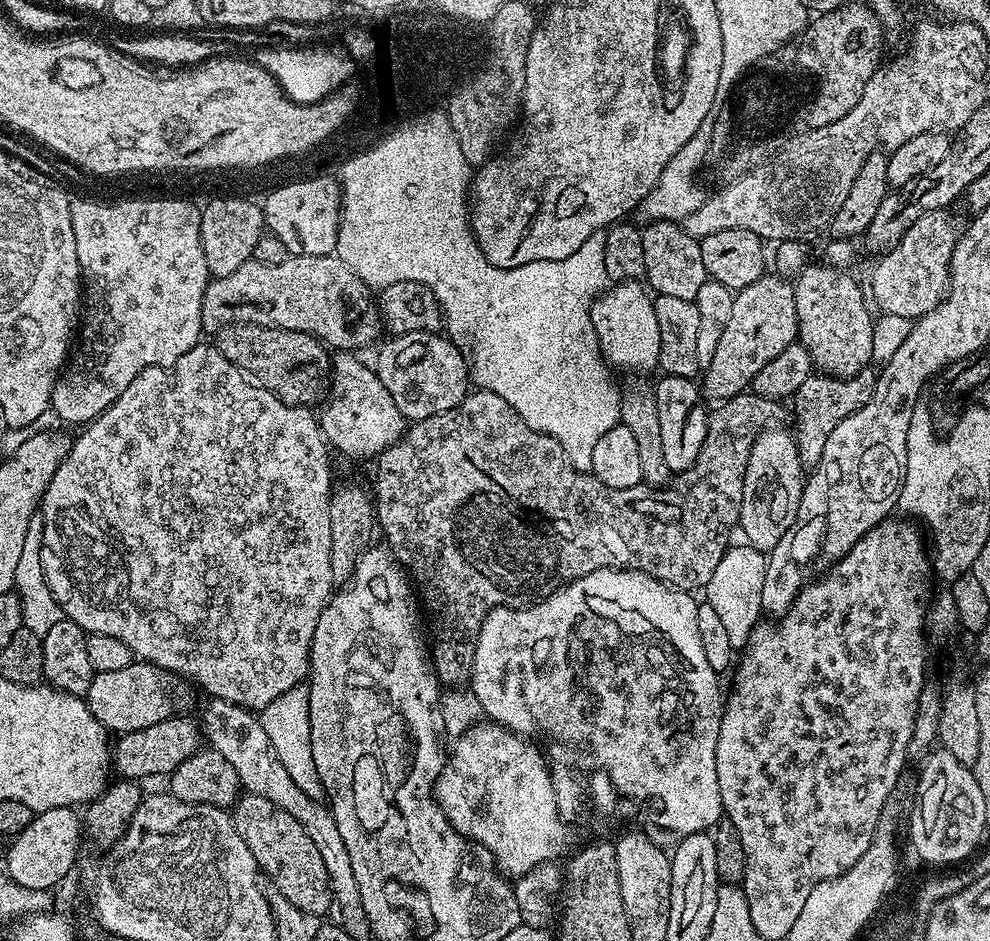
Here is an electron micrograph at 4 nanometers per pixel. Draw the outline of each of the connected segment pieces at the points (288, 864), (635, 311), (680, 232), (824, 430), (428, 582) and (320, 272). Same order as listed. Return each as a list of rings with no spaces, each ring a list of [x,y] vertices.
[[[251,794],[241,795],[230,815],[238,834],[242,834],[246,846],[250,846],[250,854],[254,854],[257,869],[272,879],[271,887],[298,910],[313,918],[320,918],[333,903],[332,890],[328,887],[322,854],[318,854],[318,846],[310,842],[310,834],[306,834],[298,818],[286,814],[286,810],[274,806],[274,802]]]
[[[640,282],[613,283],[596,297],[590,309],[590,322],[594,326],[600,354],[613,369],[632,372],[628,374],[644,374],[640,372],[648,372],[659,365],[658,318],[652,302],[649,289]]]
[[[653,220],[641,231],[643,279],[656,296],[669,296],[693,301],[698,290],[710,277],[702,266],[702,250],[697,237],[686,234],[679,223],[670,220]]]
[[[869,366],[853,376],[826,376],[813,374],[798,386],[796,395],[791,397],[790,404],[796,407],[796,428],[794,439],[800,455],[800,463],[811,470],[820,464],[822,450],[826,447],[826,438],[830,438],[830,430],[842,422],[842,418],[850,418],[863,404],[870,402],[876,385],[877,369]]]
[[[483,390],[469,391],[464,401],[442,414],[434,414],[425,420],[417,420],[405,431],[394,446],[381,452],[376,464],[376,488],[374,487],[374,503],[379,527],[388,535],[387,547],[400,563],[400,567],[408,573],[419,603],[426,613],[426,624],[430,629],[430,651],[432,665],[436,667],[436,676],[444,686],[464,686],[472,679],[474,666],[474,650],[478,646],[480,627],[493,608],[501,606],[527,606],[546,599],[552,592],[572,580],[582,578],[586,574],[594,574],[603,568],[618,568],[634,572],[645,572],[662,584],[677,590],[684,588],[707,589],[718,562],[722,562],[722,554],[728,551],[730,541],[728,535],[740,523],[742,510],[742,486],[746,474],[746,462],[750,458],[750,450],[754,446],[756,436],[763,432],[768,420],[775,414],[777,405],[766,397],[757,396],[751,390],[738,393],[734,398],[717,403],[716,408],[707,413],[708,427],[704,430],[704,441],[700,443],[700,453],[692,468],[679,473],[671,481],[670,486],[649,486],[643,482],[630,486],[626,490],[614,490],[606,486],[591,472],[579,472],[566,458],[560,443],[550,434],[542,434],[534,430],[506,402],[506,398],[498,398],[498,394]]]
[[[335,254],[289,256],[286,262],[278,262],[278,266],[251,259],[238,266],[234,274],[209,279],[206,294],[202,294],[204,332],[219,334],[227,324],[257,324],[301,332],[315,336],[329,349],[350,353],[367,344],[375,345],[382,333],[373,289]]]

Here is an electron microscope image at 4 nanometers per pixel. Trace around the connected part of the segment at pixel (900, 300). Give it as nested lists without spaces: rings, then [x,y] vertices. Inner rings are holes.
[[[944,210],[922,214],[922,218],[902,234],[899,242],[877,259],[880,261],[872,272],[870,296],[886,315],[915,322],[945,299],[948,271],[958,239],[958,228],[956,230],[955,222],[948,215]]]

